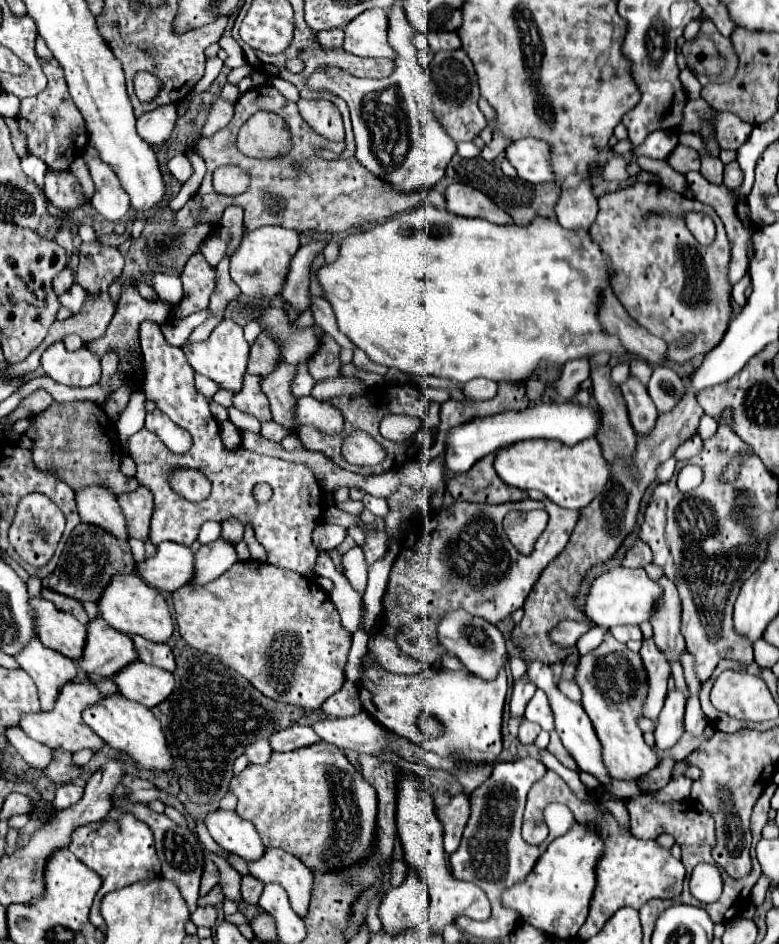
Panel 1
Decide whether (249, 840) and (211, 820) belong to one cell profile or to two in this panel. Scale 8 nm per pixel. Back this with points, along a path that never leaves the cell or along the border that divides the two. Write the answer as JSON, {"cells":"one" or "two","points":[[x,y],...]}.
{"cells":"one","points":[[225,827]]}

